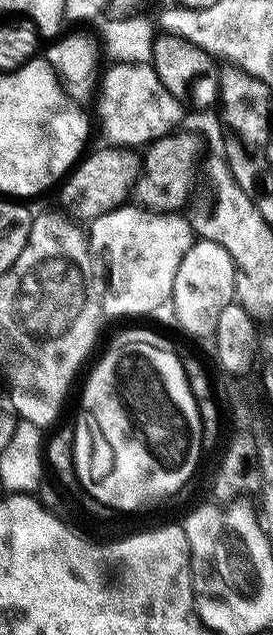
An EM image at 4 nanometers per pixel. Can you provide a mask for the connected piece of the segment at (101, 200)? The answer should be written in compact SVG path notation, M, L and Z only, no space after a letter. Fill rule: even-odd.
M102 146L91 153L89 151L60 184L59 203L72 220L87 223L122 206L134 188L141 166L136 152L130 148Z

